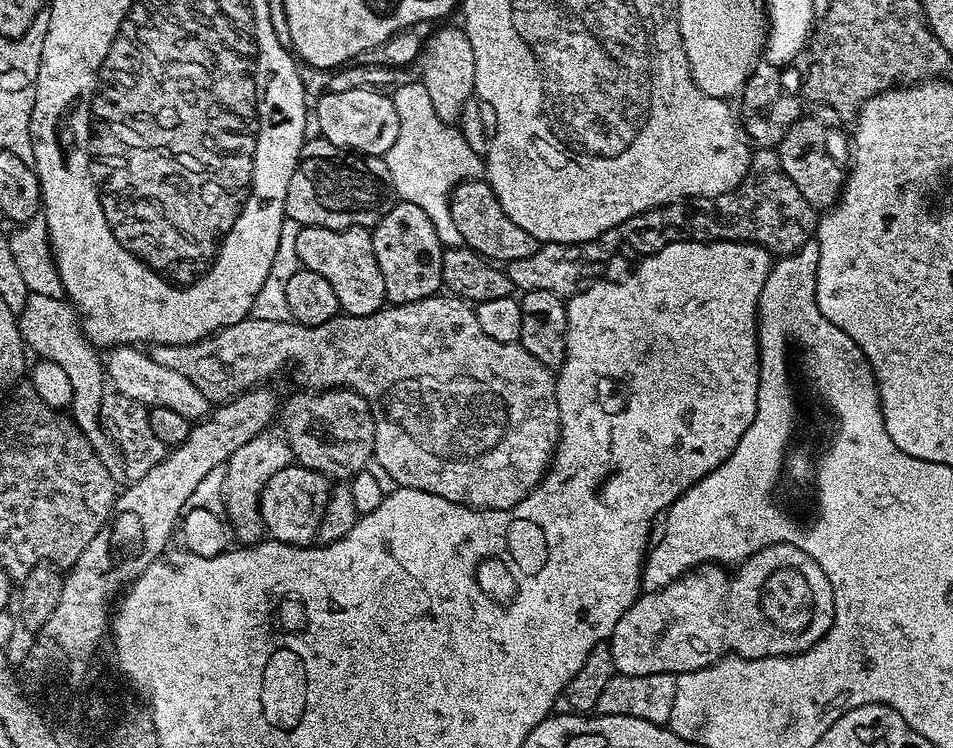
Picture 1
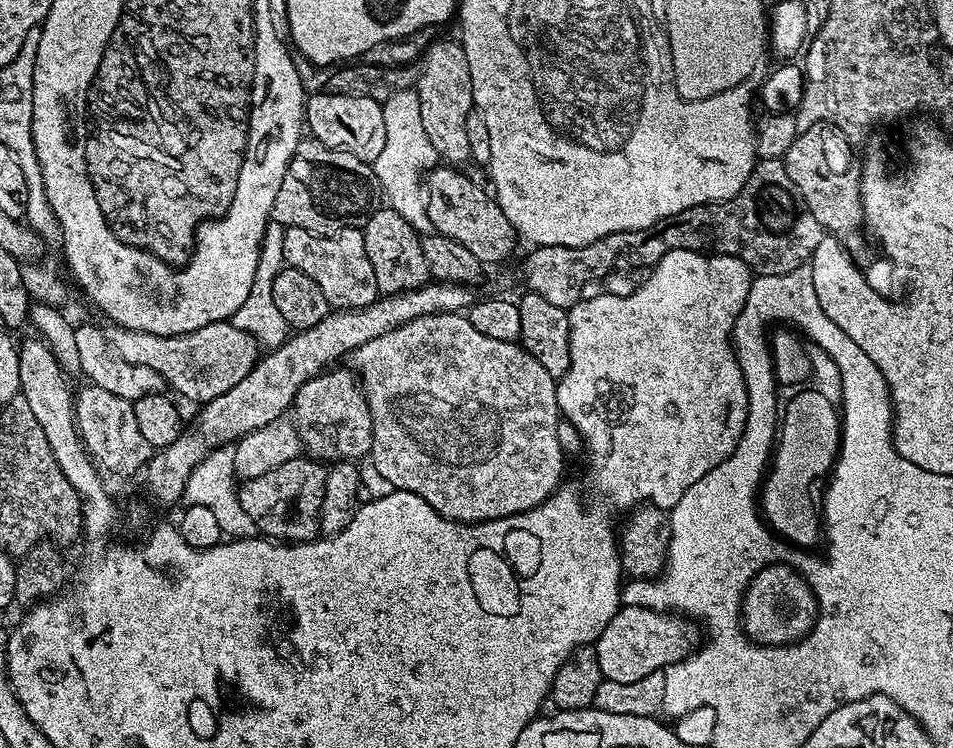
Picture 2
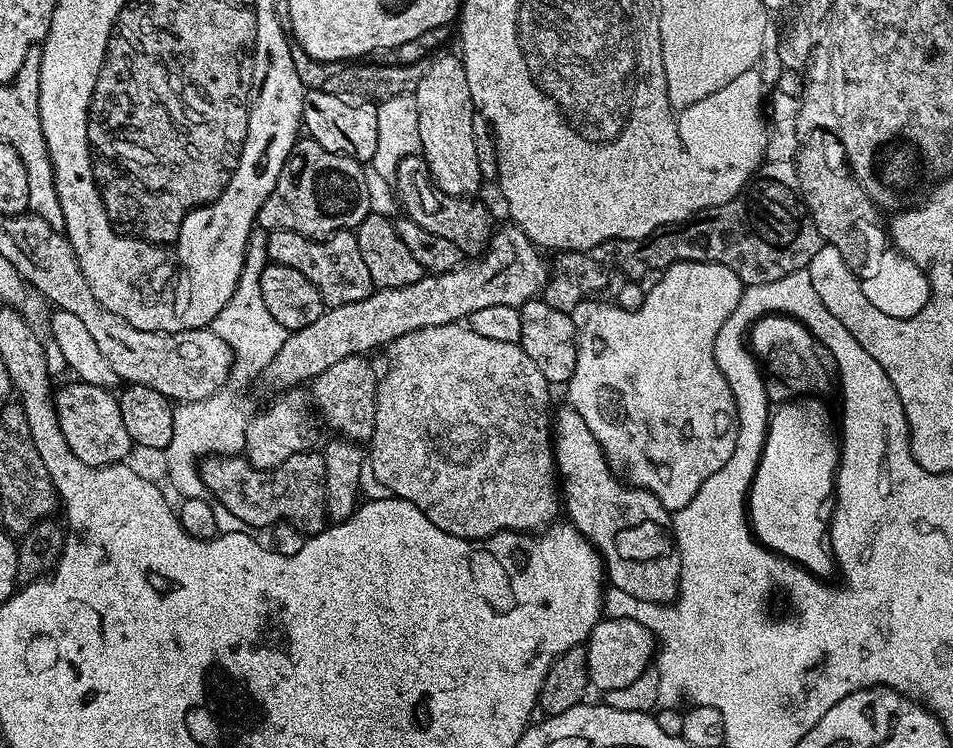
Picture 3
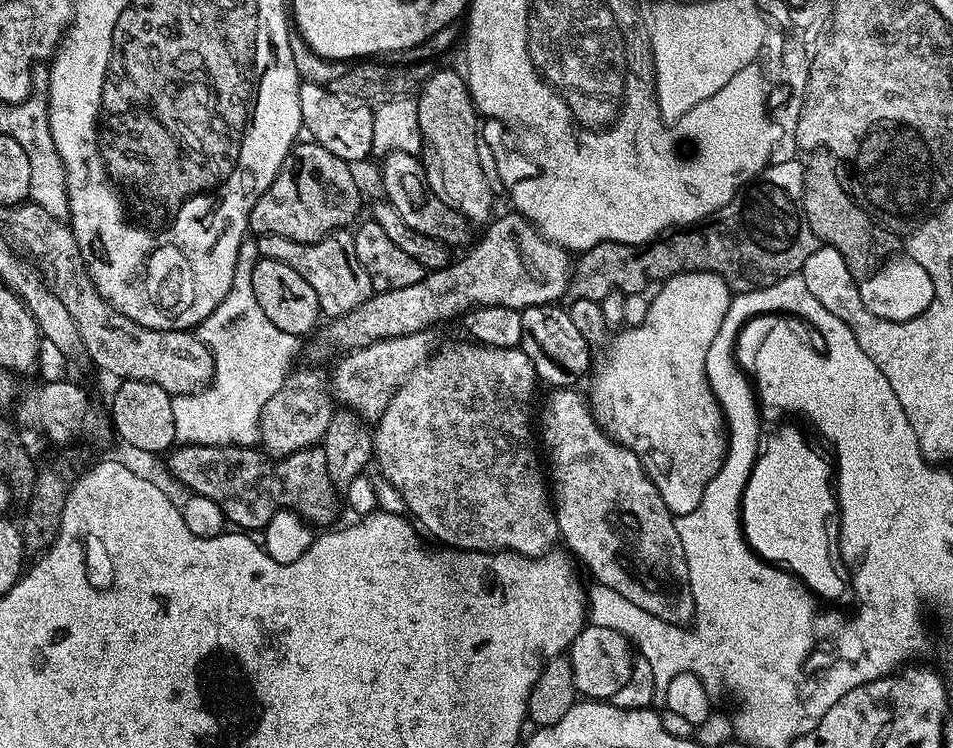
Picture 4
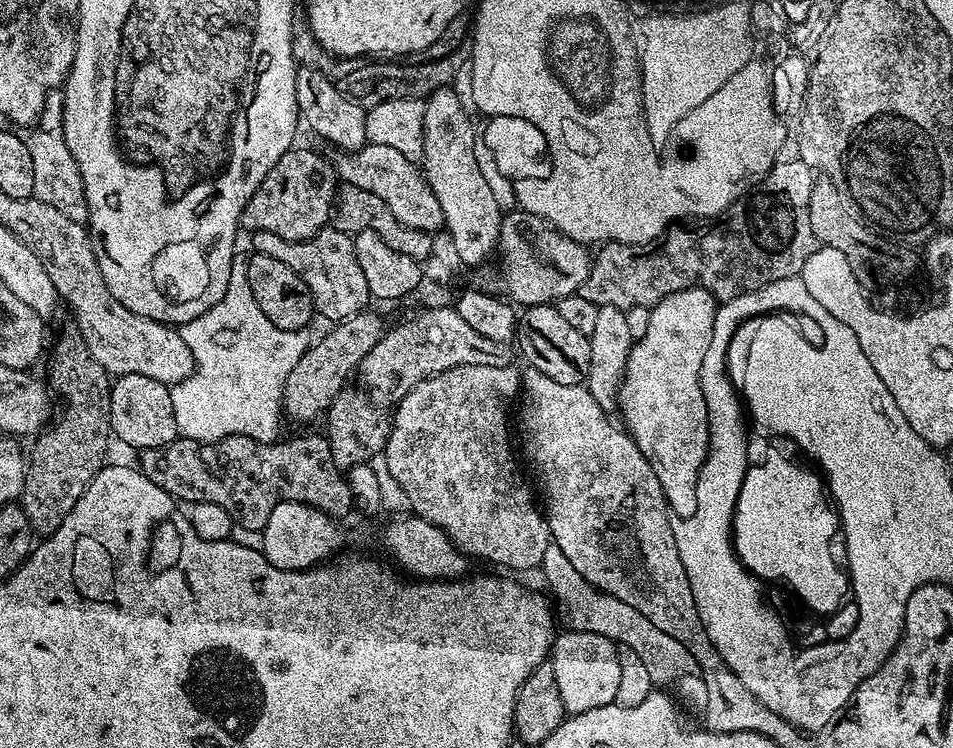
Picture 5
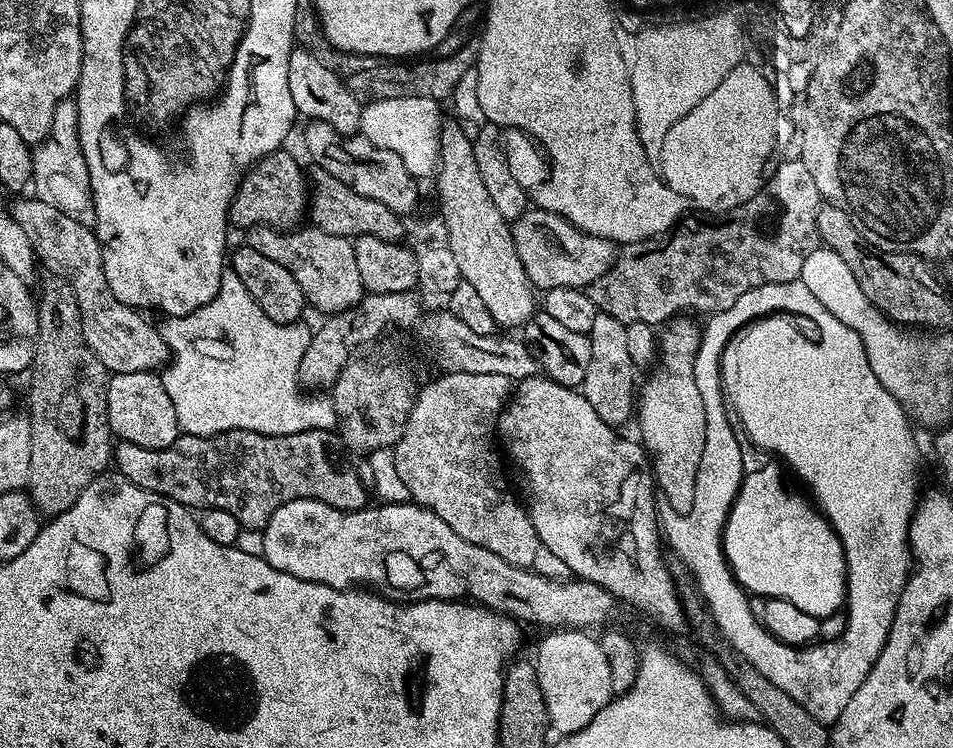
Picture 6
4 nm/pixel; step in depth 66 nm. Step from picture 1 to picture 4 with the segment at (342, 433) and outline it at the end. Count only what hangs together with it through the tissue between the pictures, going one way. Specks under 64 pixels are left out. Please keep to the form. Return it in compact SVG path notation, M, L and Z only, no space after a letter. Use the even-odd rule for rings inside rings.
M435 331L415 332L406 334L398 338L386 338L374 342L370 346L362 346L347 351L345 356L336 366L333 372L330 372L330 391L337 405L343 406L347 411L356 413L361 420L365 422L375 422L386 410L390 398L401 388L406 378L419 370L429 359L430 354L437 351Z

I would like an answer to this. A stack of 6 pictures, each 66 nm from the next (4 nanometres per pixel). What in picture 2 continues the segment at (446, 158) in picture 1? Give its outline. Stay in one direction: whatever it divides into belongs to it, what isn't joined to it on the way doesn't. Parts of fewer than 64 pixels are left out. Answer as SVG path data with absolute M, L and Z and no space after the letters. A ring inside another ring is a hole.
M414 90L395 92L383 101L386 118L386 146L374 162L374 171L379 187L389 196L390 206L398 214L413 222L423 221L426 216L426 200L422 192L422 177L437 167L438 153L426 134L422 116L418 116L420 99L414 98ZM421 175L421 176L420 176ZM420 192L420 196L418 195Z

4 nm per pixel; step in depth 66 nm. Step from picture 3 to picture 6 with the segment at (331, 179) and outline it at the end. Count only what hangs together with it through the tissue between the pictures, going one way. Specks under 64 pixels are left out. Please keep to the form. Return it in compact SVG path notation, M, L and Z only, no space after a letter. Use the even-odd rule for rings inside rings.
M284 150L271 152L252 165L232 199L228 211L228 223L233 229L247 230L253 224L265 224L271 228L292 230L305 219L310 208L310 184L304 180L300 164ZM300 220L300 221L299 221Z

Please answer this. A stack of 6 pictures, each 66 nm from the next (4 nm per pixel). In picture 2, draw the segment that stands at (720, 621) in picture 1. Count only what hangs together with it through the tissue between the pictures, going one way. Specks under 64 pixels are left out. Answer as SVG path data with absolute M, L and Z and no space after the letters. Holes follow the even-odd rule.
M769 564L748 584L742 604L742 623L748 638L758 644L794 644L816 624L816 594L808 581L787 564ZM632 602L629 608L628 605L620 607L614 614L614 618L610 618L606 630L602 630L602 634L594 645L598 664L605 680L638 682L638 678L646 678L646 674L654 674L667 668L670 664L685 660L696 651L702 640L701 629L699 627L696 629L695 626L697 627L691 619L685 618L683 615L665 615L663 611L655 608L644 608L639 602Z

